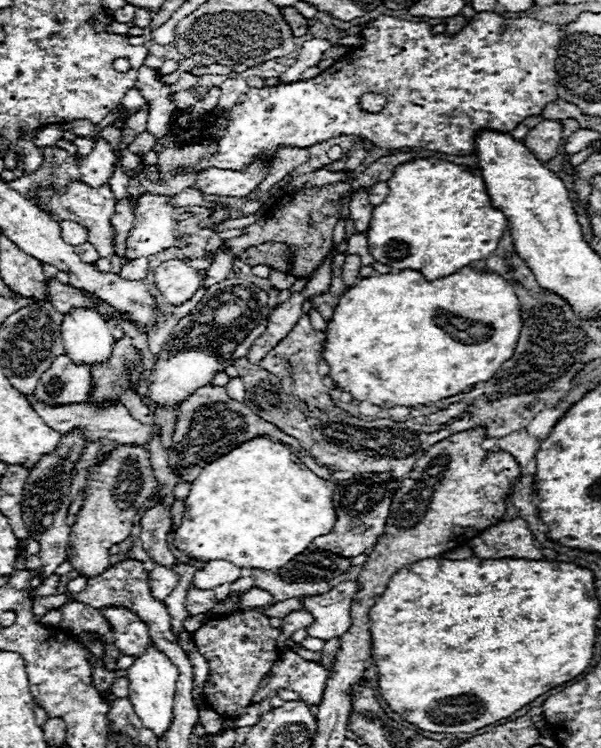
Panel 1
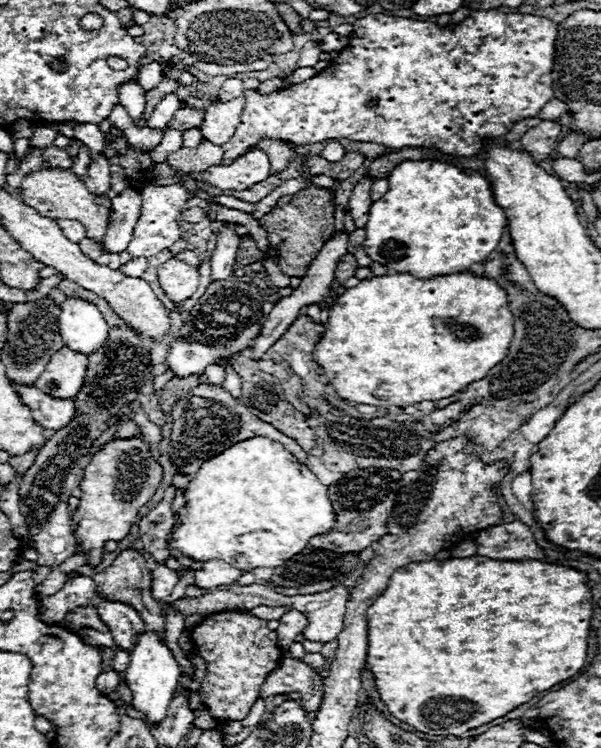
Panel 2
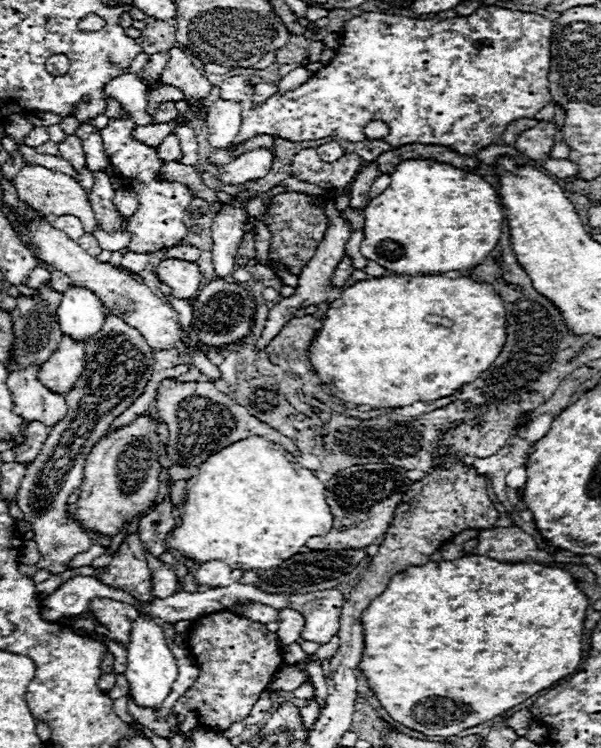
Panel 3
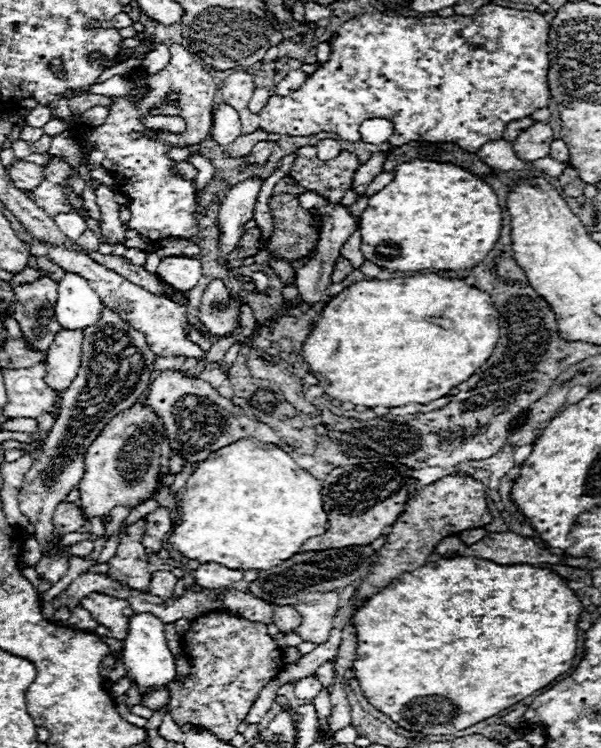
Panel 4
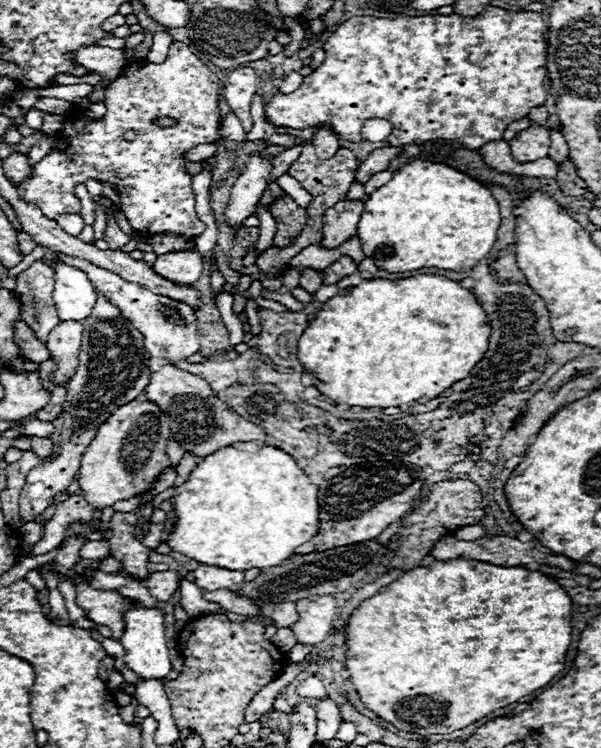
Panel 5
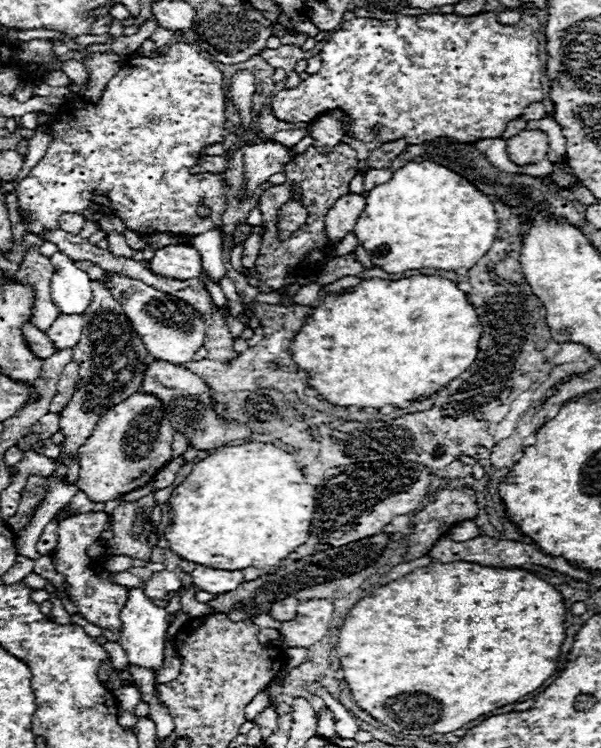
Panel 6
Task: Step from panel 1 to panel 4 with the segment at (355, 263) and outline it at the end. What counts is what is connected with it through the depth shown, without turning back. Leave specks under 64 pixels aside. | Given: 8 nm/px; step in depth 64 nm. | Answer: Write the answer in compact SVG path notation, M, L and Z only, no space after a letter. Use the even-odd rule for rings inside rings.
M338 258L334 266L336 266L336 268L334 268L334 274L332 274L332 278L330 278L332 284L342 282L342 280L344 280L352 270L354 270L354 266L350 264L350 260L346 260L346 258Z

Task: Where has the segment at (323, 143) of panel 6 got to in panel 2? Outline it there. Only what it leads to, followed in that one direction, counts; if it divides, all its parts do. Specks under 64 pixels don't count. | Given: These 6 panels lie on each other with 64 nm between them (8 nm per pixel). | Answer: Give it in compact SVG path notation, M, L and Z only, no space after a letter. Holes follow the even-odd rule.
M330 142L324 150L322 150L322 158L328 160L328 162L338 162L342 156L344 156L344 148L338 144L338 142Z

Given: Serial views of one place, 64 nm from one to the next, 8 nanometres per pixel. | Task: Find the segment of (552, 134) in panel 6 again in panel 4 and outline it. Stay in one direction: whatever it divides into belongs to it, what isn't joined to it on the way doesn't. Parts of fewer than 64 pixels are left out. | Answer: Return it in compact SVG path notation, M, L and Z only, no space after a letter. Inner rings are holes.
M560 138L552 140L552 146L550 146L550 158L558 160L558 162L568 162L570 154L568 154L568 146L564 144L564 140L560 140Z

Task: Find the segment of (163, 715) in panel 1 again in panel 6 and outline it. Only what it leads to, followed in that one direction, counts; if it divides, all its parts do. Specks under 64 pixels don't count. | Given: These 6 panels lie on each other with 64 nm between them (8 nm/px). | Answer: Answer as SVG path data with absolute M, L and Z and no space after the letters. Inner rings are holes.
M130 588L128 600L120 612L122 630L120 630L120 646L126 650L128 662L144 668L158 670L164 662L164 634L168 628L168 612L160 606L156 606L150 598L144 596L142 588Z

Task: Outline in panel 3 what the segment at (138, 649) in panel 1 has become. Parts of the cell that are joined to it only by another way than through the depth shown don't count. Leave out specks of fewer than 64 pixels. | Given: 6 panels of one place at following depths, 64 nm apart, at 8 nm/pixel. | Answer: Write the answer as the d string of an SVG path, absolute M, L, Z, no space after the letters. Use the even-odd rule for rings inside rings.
M94 598L88 610L100 624L104 624L110 630L112 640L128 644L132 632L132 620L140 614L134 606L110 598Z

